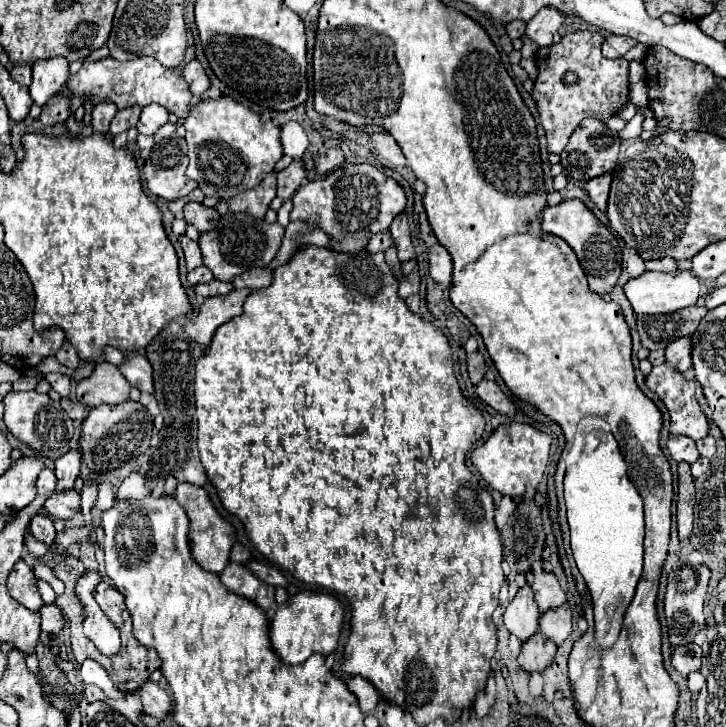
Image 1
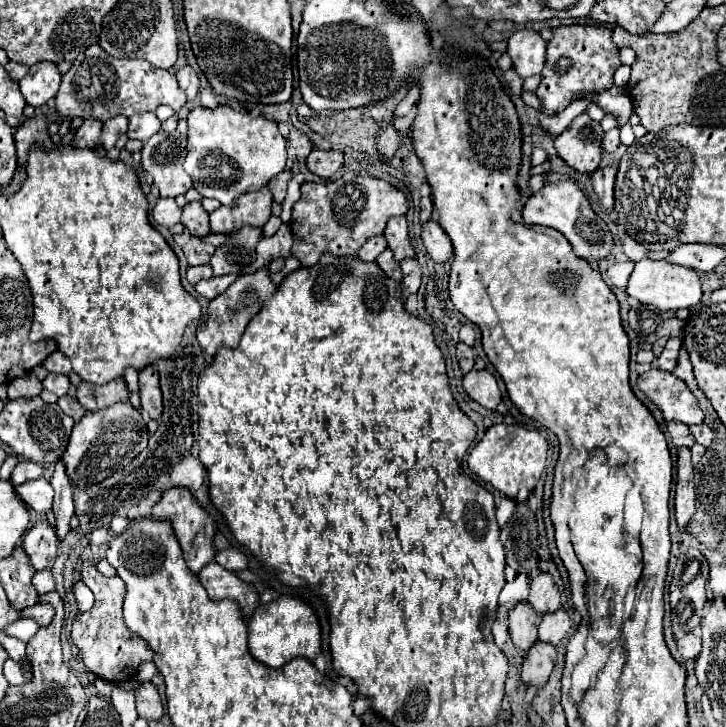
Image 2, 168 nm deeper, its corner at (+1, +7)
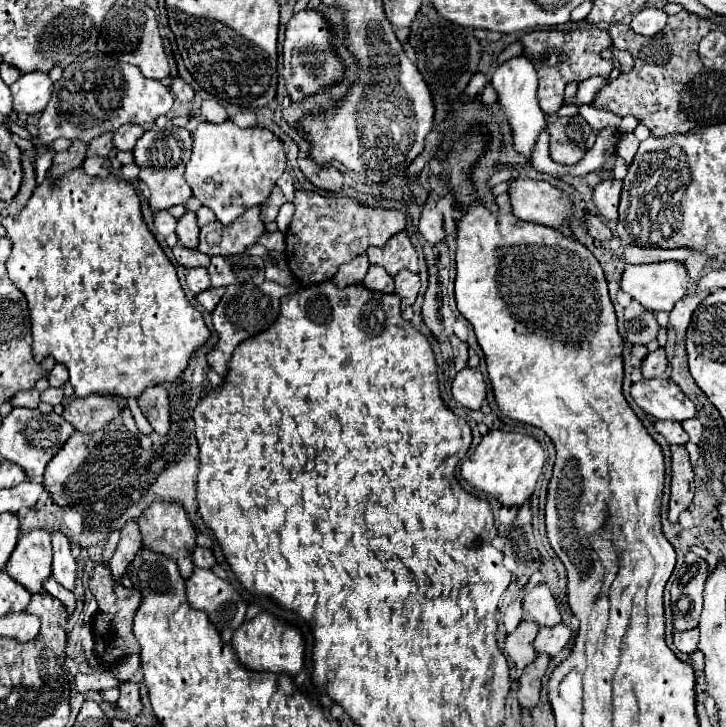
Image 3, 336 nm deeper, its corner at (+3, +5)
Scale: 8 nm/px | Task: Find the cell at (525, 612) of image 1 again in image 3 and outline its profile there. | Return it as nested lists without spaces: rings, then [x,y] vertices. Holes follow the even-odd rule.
[[[521,621],[521,625],[505,639],[505,651],[513,659],[513,663],[519,671],[523,671],[537,657],[537,653],[533,649],[533,641],[535,641],[537,633],[539,633],[537,623]]]

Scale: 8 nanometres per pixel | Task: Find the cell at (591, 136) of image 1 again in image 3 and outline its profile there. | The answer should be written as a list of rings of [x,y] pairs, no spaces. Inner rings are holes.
[[[559,117],[547,125],[551,159],[563,165],[573,165],[585,155],[585,139],[591,133],[589,123],[581,117]]]

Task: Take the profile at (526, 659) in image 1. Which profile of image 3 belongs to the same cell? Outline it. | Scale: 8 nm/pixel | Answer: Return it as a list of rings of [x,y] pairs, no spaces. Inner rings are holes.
[[[537,655],[537,659],[523,669],[523,675],[519,677],[519,703],[525,709],[531,709],[539,703],[541,693],[541,679],[547,671],[549,655]]]

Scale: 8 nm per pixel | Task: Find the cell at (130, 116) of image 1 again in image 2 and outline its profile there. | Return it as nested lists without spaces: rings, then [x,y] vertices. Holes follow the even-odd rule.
[[[113,117],[111,121],[103,123],[103,133],[101,133],[101,147],[103,149],[111,149],[115,147],[115,141],[119,139],[119,135],[127,133],[127,117]]]

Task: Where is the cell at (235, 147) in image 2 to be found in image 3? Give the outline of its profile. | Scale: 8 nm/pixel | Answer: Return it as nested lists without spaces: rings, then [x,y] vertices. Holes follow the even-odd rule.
[[[225,121],[221,125],[215,123],[201,123],[193,133],[193,155],[185,169],[185,179],[193,189],[193,197],[201,201],[201,205],[209,207],[217,221],[223,225],[231,225],[237,217],[241,217],[249,207],[263,205],[269,197],[271,189],[275,187],[277,179],[285,171],[285,151],[283,143],[265,127],[251,127],[241,129],[233,121]]]

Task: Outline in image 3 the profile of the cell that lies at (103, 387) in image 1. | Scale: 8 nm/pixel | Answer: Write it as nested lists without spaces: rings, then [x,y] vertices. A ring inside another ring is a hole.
[[[89,395],[89,397],[75,397],[65,405],[63,419],[71,423],[79,433],[93,433],[111,423],[115,417],[121,415],[125,403],[117,397],[105,395]]]

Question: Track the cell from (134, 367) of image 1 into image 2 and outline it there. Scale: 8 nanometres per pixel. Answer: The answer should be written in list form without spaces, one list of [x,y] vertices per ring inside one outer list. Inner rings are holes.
[[[147,365],[147,369],[139,371],[139,395],[141,395],[141,409],[145,409],[151,419],[159,419],[163,405],[161,405],[159,377],[153,365]]]

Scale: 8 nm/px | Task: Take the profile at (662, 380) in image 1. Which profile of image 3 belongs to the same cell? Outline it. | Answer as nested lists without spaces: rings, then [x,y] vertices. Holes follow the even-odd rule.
[[[641,379],[631,387],[633,401],[655,419],[685,421],[697,415],[695,405],[671,379]]]

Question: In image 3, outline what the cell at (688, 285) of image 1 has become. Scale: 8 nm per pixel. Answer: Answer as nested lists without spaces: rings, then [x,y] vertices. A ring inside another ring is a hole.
[[[679,261],[627,265],[621,275],[621,289],[651,311],[671,311],[687,293],[687,285],[689,275]]]

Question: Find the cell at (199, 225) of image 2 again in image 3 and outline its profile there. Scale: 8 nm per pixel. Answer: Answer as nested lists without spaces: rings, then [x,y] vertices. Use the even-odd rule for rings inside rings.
[[[185,211],[185,215],[177,221],[177,237],[179,243],[187,249],[197,249],[199,245],[199,225],[197,225],[197,217],[191,211]]]

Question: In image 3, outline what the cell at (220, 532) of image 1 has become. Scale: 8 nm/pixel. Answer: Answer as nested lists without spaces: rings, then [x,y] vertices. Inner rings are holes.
[[[157,501],[149,509],[143,511],[141,517],[135,519],[143,537],[143,549],[153,549],[153,553],[161,553],[165,557],[171,557],[177,561],[177,567],[181,571],[183,579],[189,579],[193,573],[193,563],[191,563],[191,551],[195,547],[195,537],[197,531],[189,523],[185,509],[177,503],[167,503],[167,501]]]

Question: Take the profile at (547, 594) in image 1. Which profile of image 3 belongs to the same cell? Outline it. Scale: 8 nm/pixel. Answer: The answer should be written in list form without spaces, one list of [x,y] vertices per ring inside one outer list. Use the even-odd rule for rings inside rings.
[[[537,585],[523,597],[523,619],[535,621],[539,627],[555,627],[561,623],[557,601],[547,585]]]

